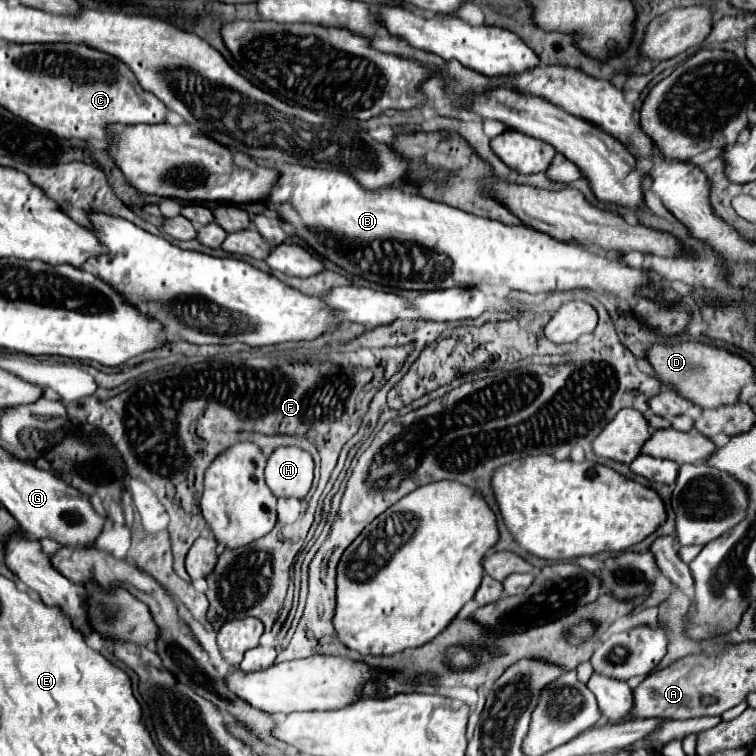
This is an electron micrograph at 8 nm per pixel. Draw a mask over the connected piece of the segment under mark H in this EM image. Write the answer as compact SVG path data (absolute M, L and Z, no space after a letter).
M278 447L266 463L266 483L280 497L304 499L312 487L314 461L298 447Z

